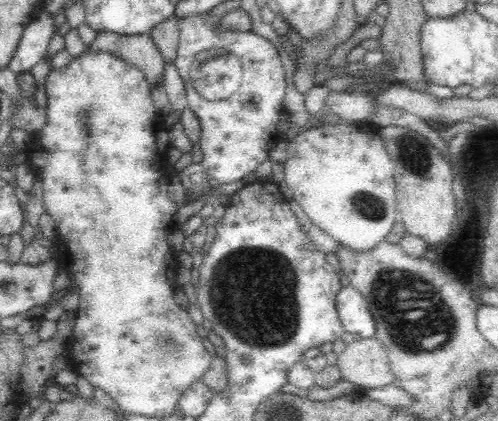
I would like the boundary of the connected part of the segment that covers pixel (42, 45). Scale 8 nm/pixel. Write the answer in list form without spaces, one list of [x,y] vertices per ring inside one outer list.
[[[41,9],[33,15],[32,22],[26,26],[26,30],[24,30],[22,38],[20,38],[18,48],[16,48],[16,52],[14,52],[11,62],[8,64],[10,71],[12,71],[14,75],[31,72],[32,67],[45,58],[48,43],[53,33],[53,24],[54,20],[52,16],[45,9]]]

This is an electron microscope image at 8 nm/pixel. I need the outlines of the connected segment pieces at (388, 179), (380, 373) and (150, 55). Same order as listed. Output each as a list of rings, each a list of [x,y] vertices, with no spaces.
[[[358,123],[315,126],[288,141],[287,152],[285,182],[293,192],[293,199],[316,227],[340,244],[358,252],[372,250],[392,232],[400,216],[397,212],[394,165],[378,134],[360,128]]]
[[[356,337],[333,360],[338,365],[341,378],[358,388],[382,388],[394,380],[387,349],[376,337]]]
[[[97,32],[90,42],[88,50],[92,52],[111,52],[114,56],[135,66],[146,76],[150,88],[163,82],[166,61],[150,35]]]

